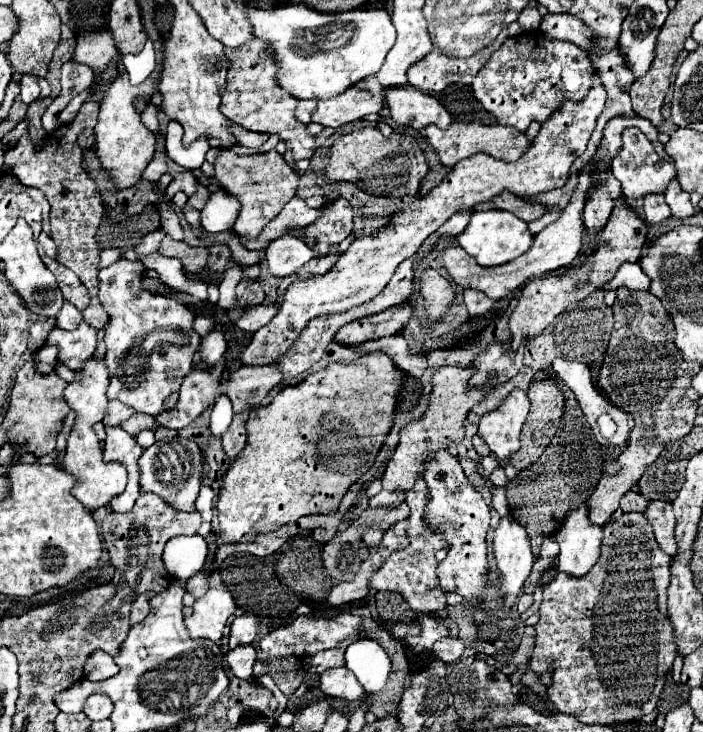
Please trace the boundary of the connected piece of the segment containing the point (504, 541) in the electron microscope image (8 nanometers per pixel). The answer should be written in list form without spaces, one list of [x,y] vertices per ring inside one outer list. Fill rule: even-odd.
[[[506,515],[500,519],[492,543],[496,565],[502,571],[500,591],[506,597],[504,607],[508,609],[516,603],[518,591],[522,589],[526,577],[532,571],[534,555],[530,547],[530,537],[526,533],[526,527],[520,527],[514,517]]]

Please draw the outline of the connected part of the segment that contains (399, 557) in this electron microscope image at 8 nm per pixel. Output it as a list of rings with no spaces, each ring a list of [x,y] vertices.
[[[418,477],[414,487],[410,491],[406,491],[406,503],[410,507],[410,517],[406,519],[408,521],[408,527],[406,527],[408,545],[394,551],[388,559],[384,559],[382,567],[378,571],[374,571],[374,575],[370,577],[370,587],[374,591],[400,593],[408,601],[412,611],[416,611],[416,613],[432,613],[436,609],[446,607],[446,597],[440,591],[438,577],[436,577],[436,565],[440,563],[438,555],[446,547],[444,547],[444,541],[440,539],[440,535],[432,535],[432,531],[428,531],[428,527],[424,527],[422,511],[424,511],[426,495],[428,495],[428,491],[424,487],[424,479]]]

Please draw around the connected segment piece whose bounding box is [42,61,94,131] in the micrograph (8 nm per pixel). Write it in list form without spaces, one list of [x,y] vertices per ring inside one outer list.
[[[68,61],[62,65],[62,77],[60,77],[60,83],[62,83],[62,91],[58,95],[58,99],[52,101],[52,105],[48,107],[48,111],[44,113],[42,117],[42,125],[48,129],[48,131],[54,131],[58,121],[56,121],[56,115],[82,91],[86,91],[94,81],[94,71],[88,67],[88,65],[80,65],[80,63],[74,63],[74,61]]]

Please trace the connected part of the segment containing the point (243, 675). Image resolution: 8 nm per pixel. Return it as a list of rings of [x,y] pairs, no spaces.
[[[240,645],[226,653],[226,661],[230,665],[230,671],[238,679],[250,679],[252,677],[252,665],[256,661],[256,649],[252,645]]]

